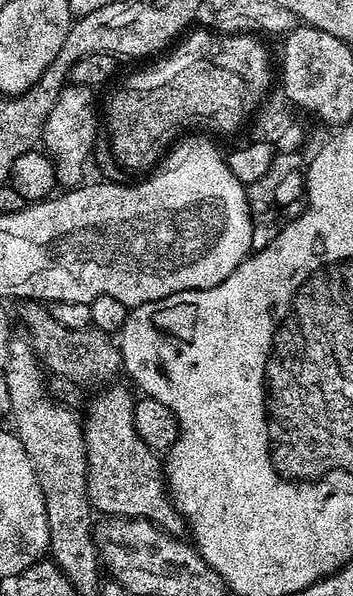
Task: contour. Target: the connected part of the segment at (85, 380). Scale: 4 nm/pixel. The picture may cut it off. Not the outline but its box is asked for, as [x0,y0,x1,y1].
[16,299,123,389]

